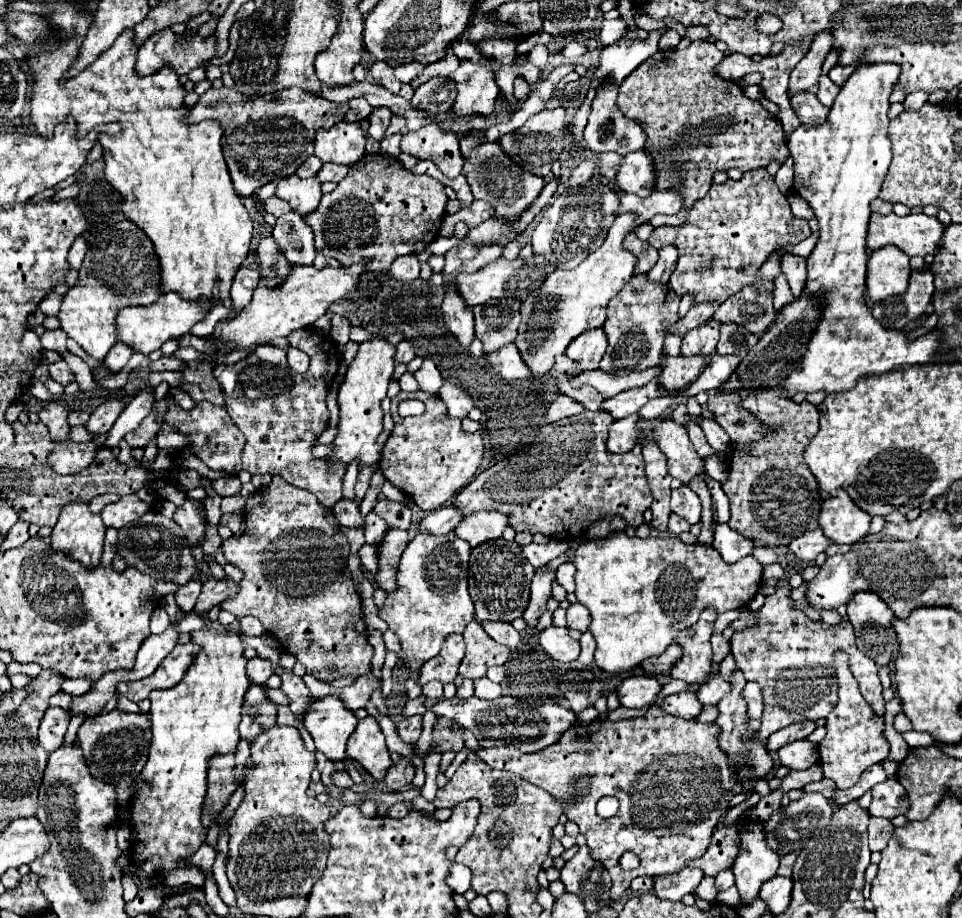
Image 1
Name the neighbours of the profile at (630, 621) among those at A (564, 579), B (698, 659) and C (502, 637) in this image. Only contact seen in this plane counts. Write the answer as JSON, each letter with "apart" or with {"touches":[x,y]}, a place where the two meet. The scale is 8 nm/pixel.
{"A":{"touches":[573,576]},"B":{"touches":[696,620]},"C":"apart"}

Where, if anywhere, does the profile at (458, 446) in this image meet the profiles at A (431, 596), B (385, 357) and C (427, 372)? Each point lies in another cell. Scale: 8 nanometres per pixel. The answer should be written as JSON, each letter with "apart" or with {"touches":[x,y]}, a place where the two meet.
{"A":"apart","B":{"touches":[380,454]},"C":{"touches":[428,392]}}

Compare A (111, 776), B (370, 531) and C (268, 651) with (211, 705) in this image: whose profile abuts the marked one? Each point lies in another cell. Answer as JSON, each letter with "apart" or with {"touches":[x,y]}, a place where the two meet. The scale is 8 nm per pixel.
{"A":{"touches":[149,746]},"B":"apart","C":{"touches":[238,634]}}

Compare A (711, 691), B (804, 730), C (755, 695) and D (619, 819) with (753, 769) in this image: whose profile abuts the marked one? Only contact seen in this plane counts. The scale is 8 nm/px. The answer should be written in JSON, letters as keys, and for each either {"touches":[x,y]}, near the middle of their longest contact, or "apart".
{"A":{"touches":[725,693]},"B":{"touches":[768,750]},"C":{"touches":[745,701]},"D":{"touches":[725,755]}}

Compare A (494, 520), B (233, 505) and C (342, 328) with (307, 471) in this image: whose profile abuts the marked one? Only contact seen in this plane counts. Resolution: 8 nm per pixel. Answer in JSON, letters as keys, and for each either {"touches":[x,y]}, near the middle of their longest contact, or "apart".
{"A":"apart","B":"apart","C":{"touches":[333,340]}}

